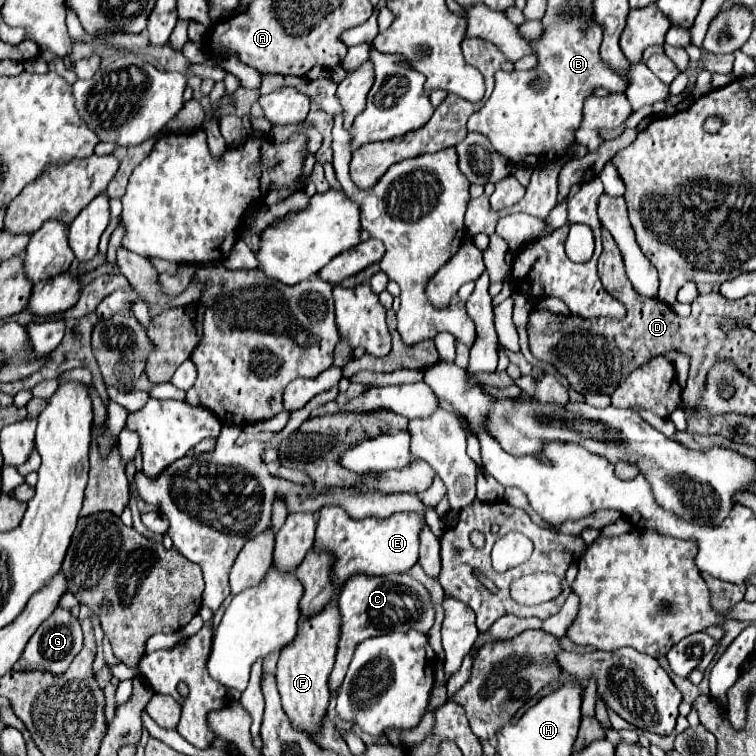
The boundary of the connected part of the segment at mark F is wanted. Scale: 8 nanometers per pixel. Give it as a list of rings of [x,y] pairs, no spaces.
[[[330,601],[316,615],[298,621],[298,635],[280,653],[276,679],[282,697],[282,707],[290,717],[292,725],[304,729],[306,733],[316,733],[322,725],[322,717],[326,713],[328,699],[330,699],[328,675],[334,665],[338,639],[340,639],[340,611],[338,611],[338,603]]]

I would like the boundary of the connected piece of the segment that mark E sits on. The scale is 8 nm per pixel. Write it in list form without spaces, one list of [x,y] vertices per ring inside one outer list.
[[[322,507],[316,529],[316,547],[326,549],[336,555],[334,565],[334,583],[338,585],[336,595],[340,593],[342,583],[352,577],[352,573],[368,575],[388,575],[388,573],[406,573],[418,561],[420,531],[424,521],[418,513],[394,513],[386,519],[366,517],[352,519],[342,507]]]

